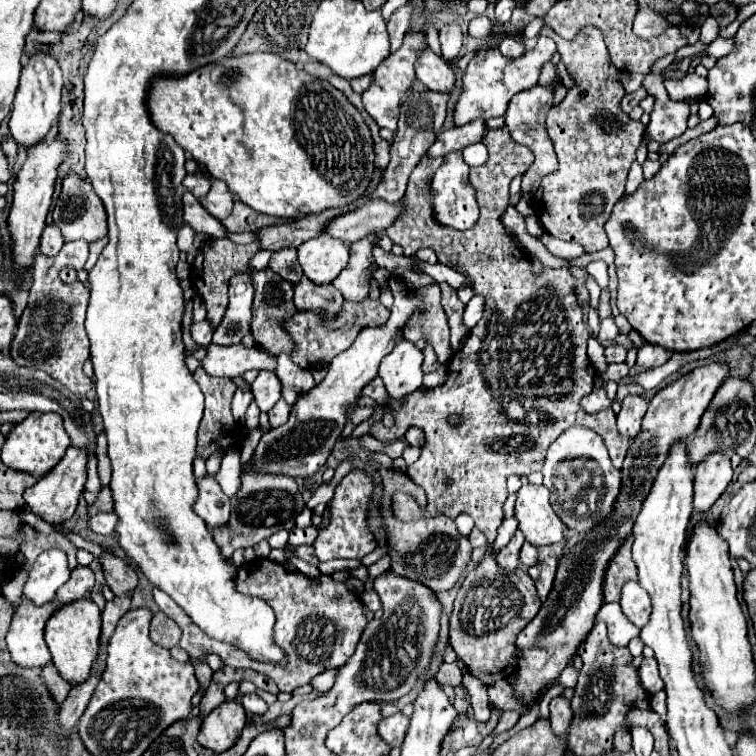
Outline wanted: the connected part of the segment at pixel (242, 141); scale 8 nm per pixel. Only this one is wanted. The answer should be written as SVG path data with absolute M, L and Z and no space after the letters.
M251 52L243 56L233 56L227 58L219 64L209 64L203 66L201 70L195 70L193 74L187 74L187 78L157 78L153 84L153 90L149 92L149 110L151 118L161 130L173 134L177 144L187 150L215 180L223 180L233 194L237 194L247 206L251 206L255 212L269 214L269 216L279 216L279 218L289 218L297 220L301 216L309 214L319 214L327 208L339 208L345 204L355 202L361 198L373 180L375 172L375 150L373 150L373 138L369 132L369 126L365 124L361 112L347 100L343 92L339 92L335 86L331 86L327 80L321 80L317 76L307 74L305 70L297 68L293 62L281 60L277 54L269 52Z

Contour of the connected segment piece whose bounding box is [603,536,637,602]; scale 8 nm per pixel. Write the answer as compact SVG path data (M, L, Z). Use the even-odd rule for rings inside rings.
M627 536L605 568L605 576L603 576L605 602L619 602L623 584L629 580L637 580L637 568L635 568L635 562L631 560L631 544L633 544L633 538Z

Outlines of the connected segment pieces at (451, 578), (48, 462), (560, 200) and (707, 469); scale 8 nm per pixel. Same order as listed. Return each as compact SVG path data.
M377 466L377 468L381 472L381 480L383 480L383 486L385 486L381 514L383 514L385 524L387 524L391 568L401 576L407 576L411 580L417 580L417 582L429 586L433 592L451 590L457 584L457 580L465 574L465 568L471 560L469 538L459 534L457 528L455 528L455 522L451 518L443 516L443 514L433 516L433 518L419 518L419 520L411 520L411 522L401 522L399 518L395 518L389 510L391 498L393 498L395 492L405 492L405 494L413 496L415 502L421 508L425 508L427 506L425 490L421 490L421 486L417 486L411 478L399 474L397 470L385 470L383 466Z
M31 412L25 420L15 424L11 432L5 436L5 444L1 448L1 460L7 466L25 470L35 478L41 478L41 474L47 474L53 468L53 464L57 464L63 458L67 448L69 448L69 436L63 428L61 416L53 412Z
M587 26L573 40L565 40L553 30L541 28L539 36L555 40L573 86L567 90L563 102L547 114L547 132L555 144L559 168L543 178L531 206L551 236L579 242L589 252L603 250L609 246L603 224L625 192L627 172L643 140L645 126L641 120L631 120L621 108L625 96L621 72L611 62L601 30Z
M711 452L695 468L695 508L699 512L709 510L709 506L725 492L733 476L731 460L723 452Z

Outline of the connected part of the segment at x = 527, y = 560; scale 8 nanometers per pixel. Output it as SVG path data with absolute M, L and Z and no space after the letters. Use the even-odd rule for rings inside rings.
M523 542L523 548L521 548L521 564L523 566L533 566L533 564L537 564L537 558L539 554L537 554L537 548L533 548L529 542Z

